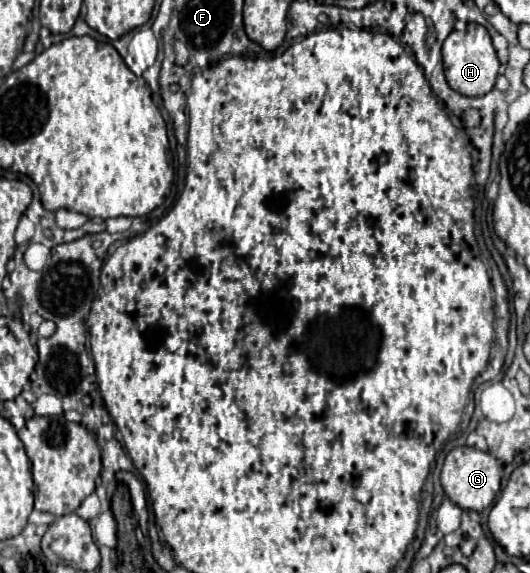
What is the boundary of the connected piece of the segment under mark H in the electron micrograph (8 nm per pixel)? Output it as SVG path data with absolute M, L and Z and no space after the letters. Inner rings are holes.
M468 24L464 32L452 32L442 46L442 58L444 58L444 74L452 90L464 94L464 96L484 96L490 92L498 78L500 62L496 58L496 50L492 46L492 38L484 26Z

